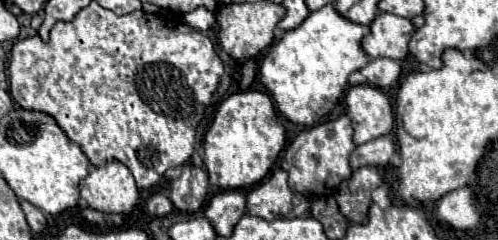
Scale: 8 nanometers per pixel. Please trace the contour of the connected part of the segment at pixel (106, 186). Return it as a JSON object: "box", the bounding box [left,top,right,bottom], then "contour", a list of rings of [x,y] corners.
{"box":[79,160,139,214],"contour":[[[113,160],[105,166],[91,168],[91,172],[79,184],[81,198],[101,212],[129,214],[137,200],[139,190],[125,164]]]}

